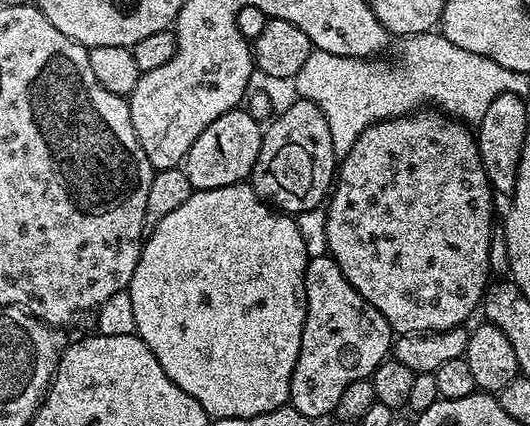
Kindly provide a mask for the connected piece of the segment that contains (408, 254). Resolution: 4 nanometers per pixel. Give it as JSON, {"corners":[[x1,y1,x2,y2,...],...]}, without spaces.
{"corners":[[416,109,410,115,382,119,379,123,369,125,369,129,365,129,365,133,361,133,361,137,353,141,353,149,349,149,349,153,342,156,337,167,333,190,326,204,326,207,328,206,326,250,349,281,349,285,353,285,353,289,357,289,357,293,361,293,361,297,365,297,365,301,369,301,369,305,373,305,373,309,377,309,381,317,385,317,392,332,399,335,414,335,448,331,454,327,464,326,468,322,466,319,474,311,476,314,477,308,482,304,483,293,489,286,489,276,492,274,489,249,493,232,491,218,495,215,494,201,496,202,487,174,481,165,479,140,473,134,472,128,460,120,448,117,438,109]]}

